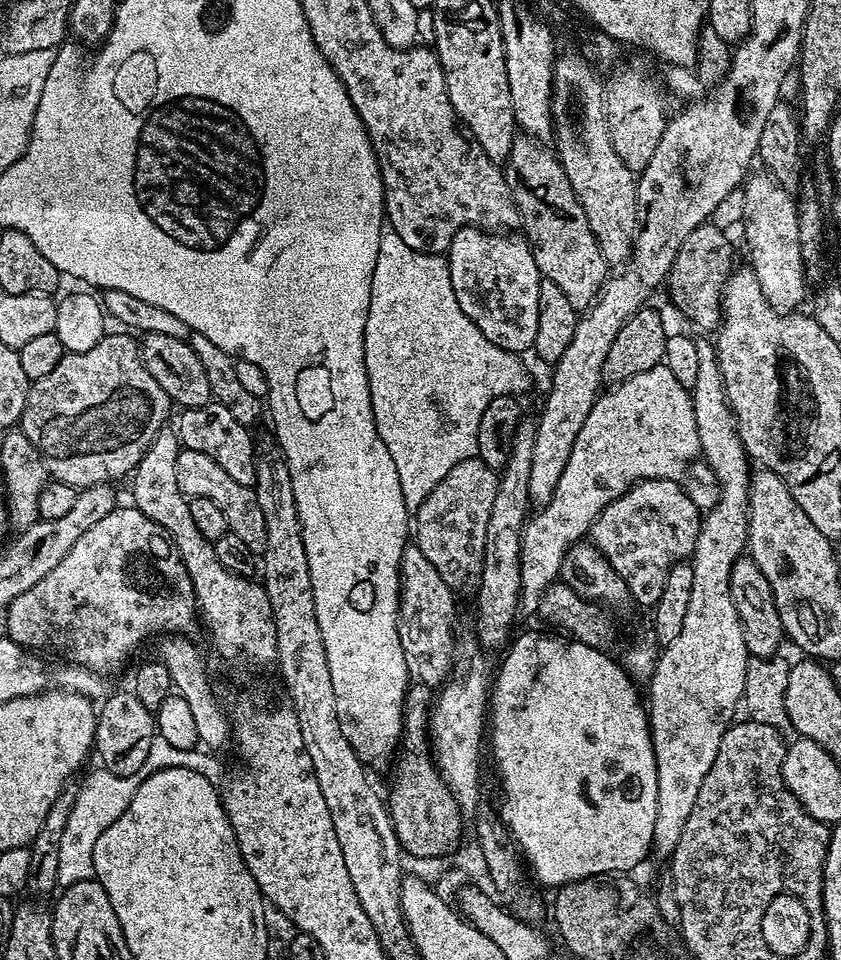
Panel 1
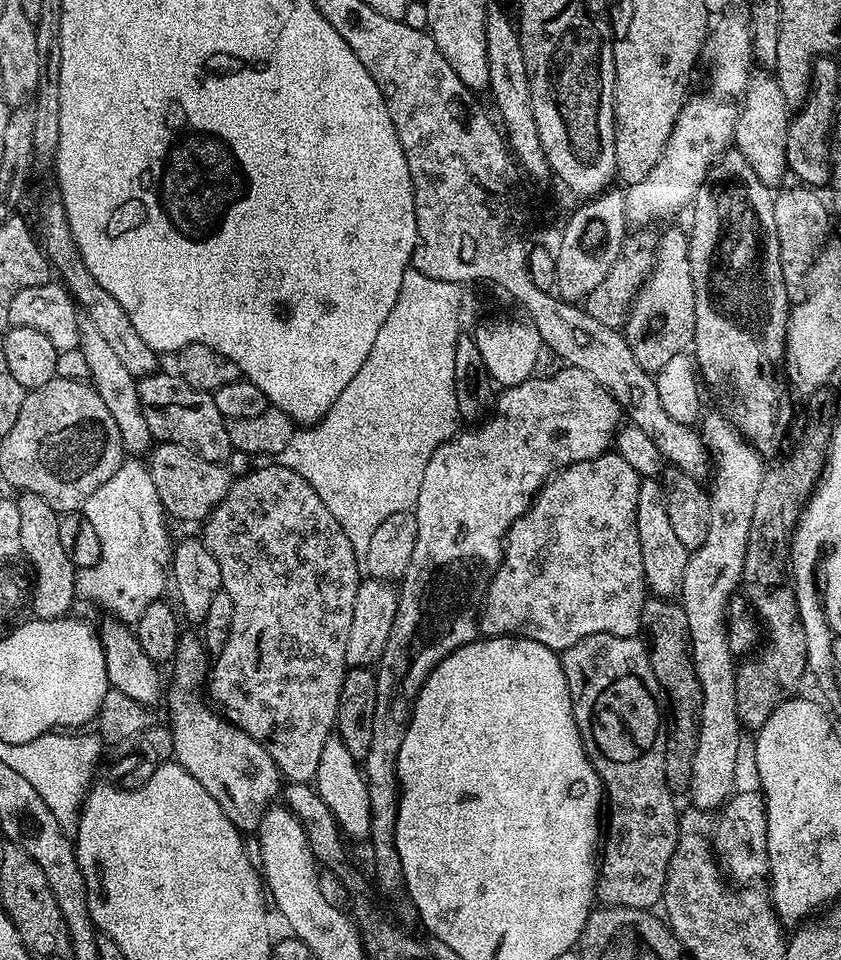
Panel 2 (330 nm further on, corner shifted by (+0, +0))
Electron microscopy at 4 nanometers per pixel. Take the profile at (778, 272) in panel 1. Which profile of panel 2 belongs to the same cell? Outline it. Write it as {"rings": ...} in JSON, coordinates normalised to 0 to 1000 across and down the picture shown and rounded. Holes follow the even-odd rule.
{"rings":[[[922,82],[904,83],[893,89],[885,98],[885,106],[875,128],[874,157],[892,169],[892,177],[897,177],[900,189],[905,192],[922,194],[937,179],[935,165],[935,140],[939,128],[939,114],[935,102],[930,102],[930,94]]]}

